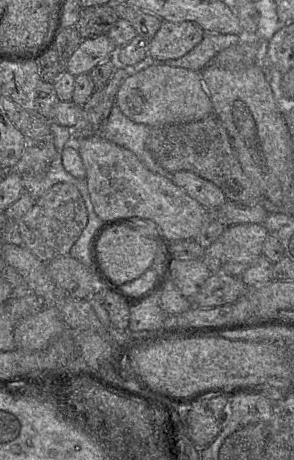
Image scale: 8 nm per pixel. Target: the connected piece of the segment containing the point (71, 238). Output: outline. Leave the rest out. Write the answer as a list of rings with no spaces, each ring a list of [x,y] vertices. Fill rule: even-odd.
[[[59,182],[41,197],[19,220],[23,246],[38,259],[48,262],[69,254],[88,221],[88,213],[79,190],[72,184]]]

